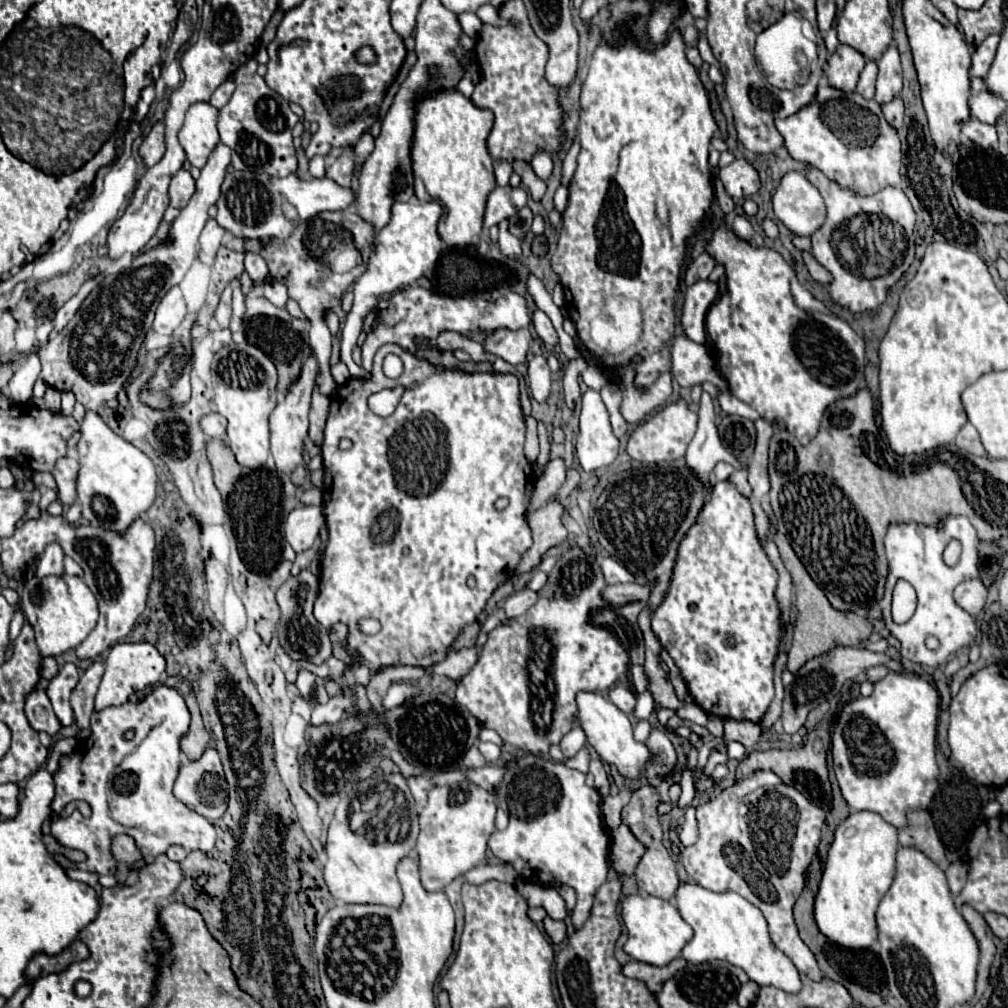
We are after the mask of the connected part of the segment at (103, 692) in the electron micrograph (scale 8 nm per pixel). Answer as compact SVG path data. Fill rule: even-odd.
M122 642L122 644L112 646L106 658L106 672L102 676L102 684L96 694L96 712L108 706L120 706L128 702L128 698L134 692L140 692L146 686L156 686L164 676L164 668L166 668L164 656L148 642L140 642L140 644Z

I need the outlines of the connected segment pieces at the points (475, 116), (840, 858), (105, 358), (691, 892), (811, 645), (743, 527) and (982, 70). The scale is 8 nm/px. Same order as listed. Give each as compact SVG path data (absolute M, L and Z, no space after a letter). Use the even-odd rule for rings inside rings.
M440 92L436 96L424 98L416 106L416 132L414 132L414 146L412 146L412 168L416 178L416 196L420 202L440 202L444 214L438 222L440 238L452 248L466 248L472 246L474 238L482 232L482 218L486 208L486 198L490 190L496 188L494 170L492 170L492 156L488 152L486 138L492 130L494 114L490 110L482 110L474 106L462 92Z
M854 812L836 830L816 896L814 916L820 932L846 948L870 948L878 938L876 908L894 880L898 830L880 814Z
M218 142L210 152L200 178L196 180L196 194L172 222L170 242L136 256L130 268L108 276L88 294L68 326L40 350L40 378L48 386L60 392L72 390L76 400L90 410L100 406L118 406L118 392L126 386L132 370L136 368L138 350L152 326L158 302L172 286L182 282L184 274L198 256L198 236L208 220L208 208L218 200L228 166L230 148Z
M680 884L674 900L680 916L694 928L694 938L682 950L686 962L702 964L710 960L724 960L740 966L758 986L774 986L788 994L798 994L802 988L800 972L792 960L774 946L768 934L766 918L756 906L752 906L736 892L718 894L698 884Z
M774 532L772 540L776 542L782 562L788 568L788 572L792 574L792 582L796 588L796 624L794 624L794 642L788 650L788 670L792 674L796 674L810 658L816 658L818 654L824 654L826 650L832 650L834 646L858 646L860 642L868 640L872 634L872 624L866 618L860 618L854 612L838 612L830 606L828 598L822 594L822 590L816 586L816 582L810 578L810 574L806 572L806 568L802 566L802 562L798 560L798 556L794 554L790 540L780 534Z
M730 480L716 482L710 500L702 506L694 526L690 526L686 538L680 542L670 588L652 612L652 632L678 666L692 700L706 714L754 724L766 714L774 698L774 660L784 632L780 606L774 596L776 582L778 572L758 542L748 498L744 498ZM728 638L734 638L734 644L724 644Z
M992 34L974 50L972 68L970 68L972 76L986 78L986 74L990 70L990 64L994 60L994 54L996 54L996 44L998 44L998 34Z

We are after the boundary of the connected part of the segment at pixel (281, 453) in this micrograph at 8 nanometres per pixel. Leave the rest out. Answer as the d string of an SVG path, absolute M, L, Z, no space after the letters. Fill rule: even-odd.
M310 356L304 366L298 382L294 382L284 398L282 404L276 406L276 410L270 414L270 446L272 446L272 456L276 462L276 468L284 474L292 474L296 466L304 464L302 456L302 442L308 436L308 410L310 410L310 396L312 396L312 386L316 378L318 362L314 356Z

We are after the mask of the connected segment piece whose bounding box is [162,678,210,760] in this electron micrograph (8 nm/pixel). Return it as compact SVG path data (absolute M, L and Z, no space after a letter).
M166 678L162 684L166 684L166 686L174 686L174 684L178 684L180 694L184 696L184 700L186 700L186 704L188 704L188 708L190 708L192 724L190 724L188 734L182 738L180 748L182 748L182 752L188 756L188 760L198 760L198 758L204 754L204 750L208 748L210 736L206 734L206 730L204 730L204 726L202 726L200 710L198 710L198 704L196 704L194 694L192 694L192 690L190 690L190 684L188 684L186 680L182 680L182 684L180 684L178 678Z

